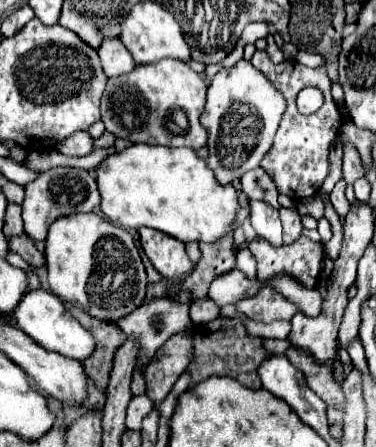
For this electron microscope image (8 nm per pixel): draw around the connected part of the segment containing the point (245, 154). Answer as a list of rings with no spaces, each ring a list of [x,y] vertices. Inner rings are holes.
[[[240,60],[232,68],[222,68],[212,78],[208,86],[206,110],[200,120],[204,122],[210,134],[208,166],[212,166],[220,182],[232,184],[234,180],[242,178],[244,172],[260,166],[260,160],[272,146],[284,110],[284,96],[248,60]]]

